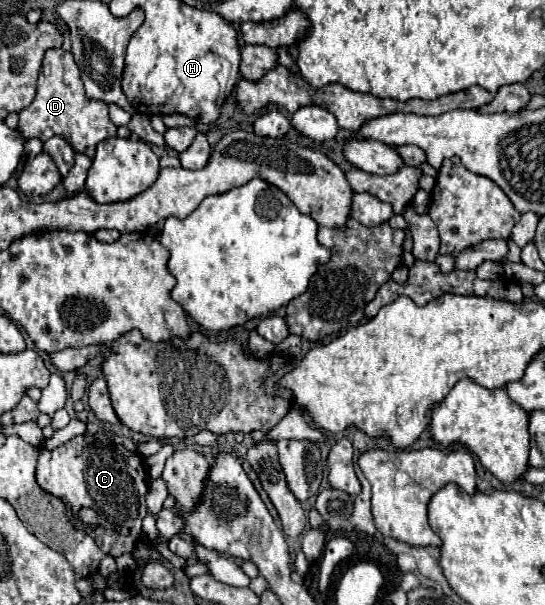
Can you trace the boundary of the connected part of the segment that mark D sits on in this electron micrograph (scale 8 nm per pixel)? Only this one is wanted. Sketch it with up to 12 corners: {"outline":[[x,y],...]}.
{"outline":[[49,49],[25,139],[63,137],[93,159],[117,135],[105,103],[87,99],[71,51]]}

